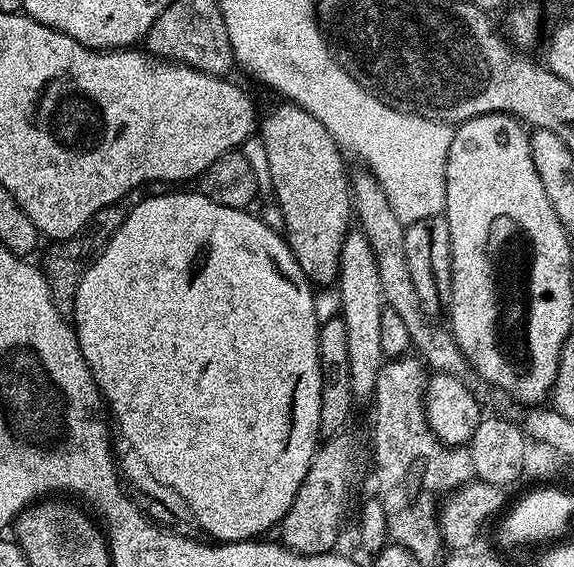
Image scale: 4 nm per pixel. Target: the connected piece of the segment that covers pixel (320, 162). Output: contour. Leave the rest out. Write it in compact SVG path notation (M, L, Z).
M292 102L264 113L259 124L261 148L269 167L275 203L283 214L283 239L310 281L336 281L345 236L351 230L349 172L342 149L307 110Z

